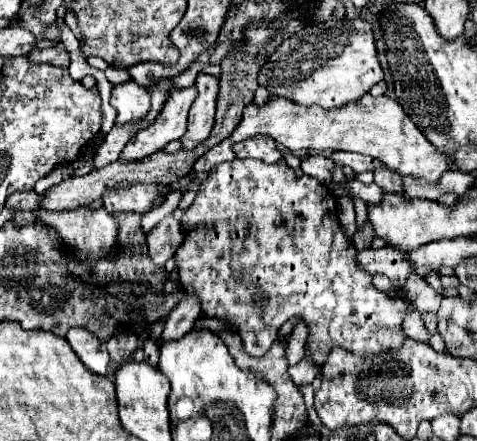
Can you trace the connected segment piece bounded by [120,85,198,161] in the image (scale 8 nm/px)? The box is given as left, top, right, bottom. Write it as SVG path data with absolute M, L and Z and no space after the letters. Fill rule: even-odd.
M190 85L186 89L182 89L182 87L170 89L168 99L166 99L162 111L152 121L152 125L138 131L128 141L120 159L122 161L144 159L146 155L160 151L172 139L180 139L186 133L188 111L190 111L196 95L198 95L198 91L194 85Z

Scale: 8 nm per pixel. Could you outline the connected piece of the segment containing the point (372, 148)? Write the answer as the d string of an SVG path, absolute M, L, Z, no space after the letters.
M364 95L362 99L334 111L326 111L322 107L294 107L294 103L286 103L286 99L274 99L274 103L266 101L266 105L262 107L250 103L250 107L246 107L244 111L242 123L234 129L234 133L210 151L206 151L206 155L202 155L194 163L194 171L210 171L210 167L218 163L232 161L232 145L258 133L270 135L292 153L302 149L320 153L354 151L382 161L390 169L396 169L400 175L416 175L424 177L426 181L438 181L442 173L452 171L454 167L452 157L436 151L436 147L422 135L422 131L412 123L412 119L404 113L402 105L396 99L390 99L386 95Z

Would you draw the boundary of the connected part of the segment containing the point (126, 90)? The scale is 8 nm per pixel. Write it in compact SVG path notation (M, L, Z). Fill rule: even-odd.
M134 81L114 85L112 89L112 107L118 111L116 125L142 121L150 111L150 95L144 87Z

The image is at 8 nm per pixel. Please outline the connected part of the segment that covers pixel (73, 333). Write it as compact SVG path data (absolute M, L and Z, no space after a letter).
M74 327L66 333L66 341L78 355L78 359L96 375L106 375L108 371L108 351L106 345L88 329L84 327Z

